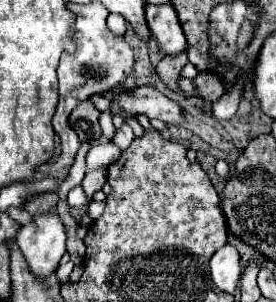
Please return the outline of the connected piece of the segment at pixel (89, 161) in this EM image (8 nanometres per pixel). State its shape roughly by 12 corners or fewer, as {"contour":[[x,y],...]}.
{"contour":[[94,145],[86,157],[86,169],[112,165],[120,147]]}

